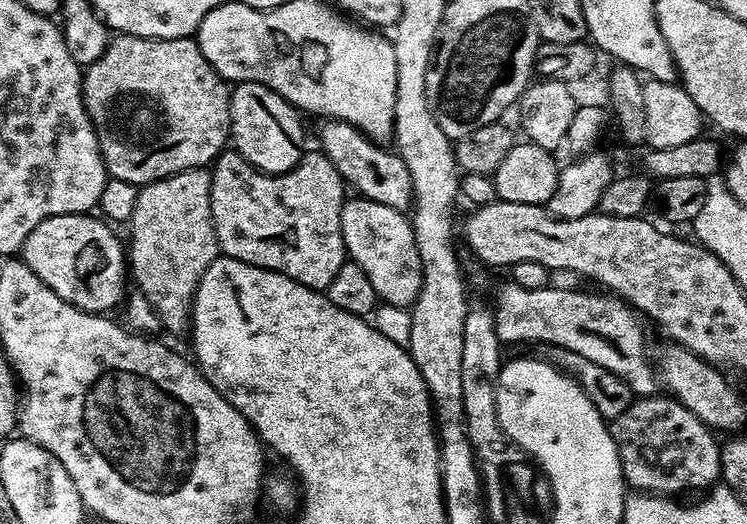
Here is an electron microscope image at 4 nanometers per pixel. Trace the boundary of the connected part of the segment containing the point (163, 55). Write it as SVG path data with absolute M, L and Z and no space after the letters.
M117 35L109 39L102 58L87 65L83 77L84 105L96 128L100 153L113 181L143 186L191 168L202 168L211 165L229 143L230 84L206 62L195 39L151 40Z

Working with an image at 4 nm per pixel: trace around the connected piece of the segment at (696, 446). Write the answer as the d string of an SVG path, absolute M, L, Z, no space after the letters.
M633 399L629 408L610 422L627 487L640 494L665 498L679 497L679 492L691 488L711 489L721 479L717 433L677 400L656 399Z

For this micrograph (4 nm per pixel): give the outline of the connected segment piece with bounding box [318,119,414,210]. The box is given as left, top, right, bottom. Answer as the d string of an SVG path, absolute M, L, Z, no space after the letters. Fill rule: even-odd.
M325 119L320 128L319 151L323 152L330 162L334 162L334 170L343 178L345 185L352 188L365 200L373 200L382 206L408 210L413 207L412 179L410 170L406 170L406 162L395 151L381 146L375 140L369 140L363 132L344 120Z

